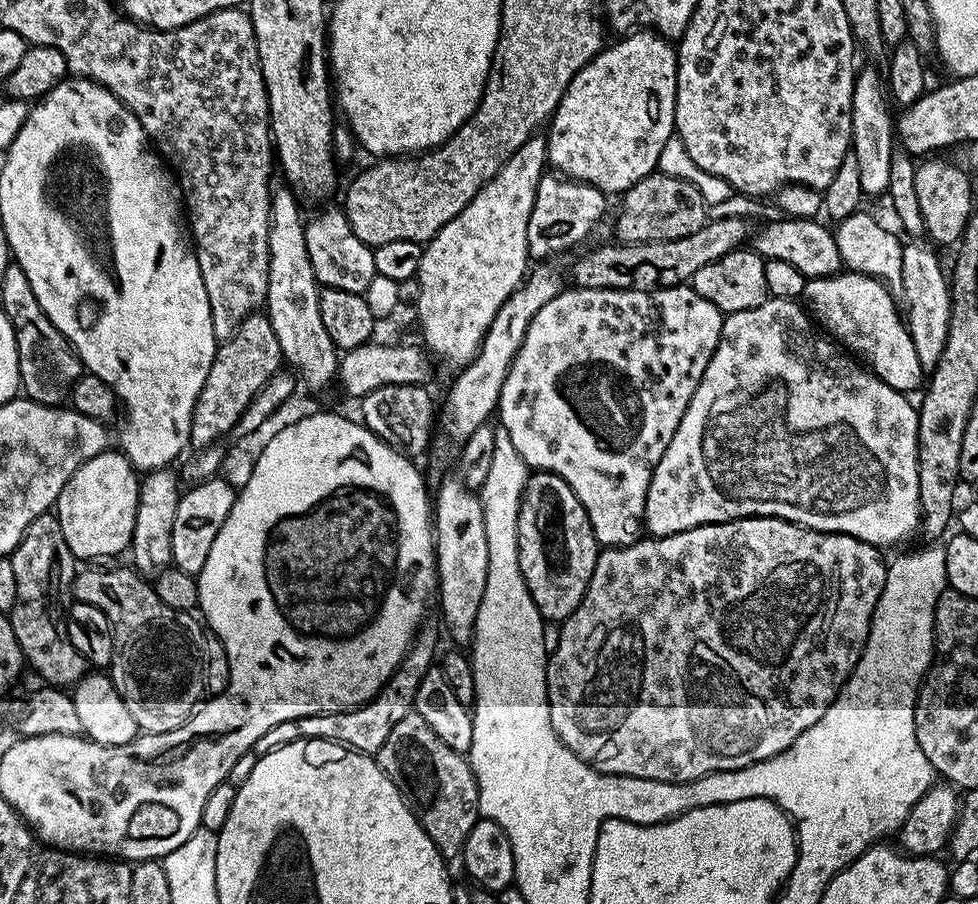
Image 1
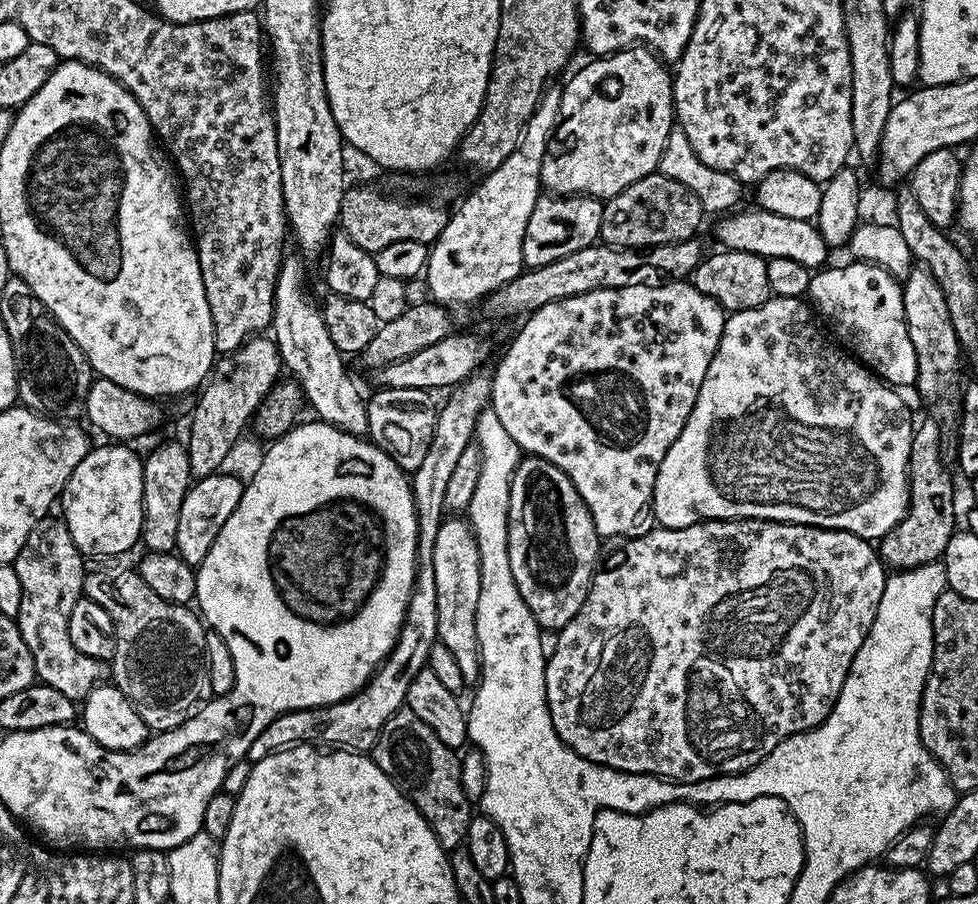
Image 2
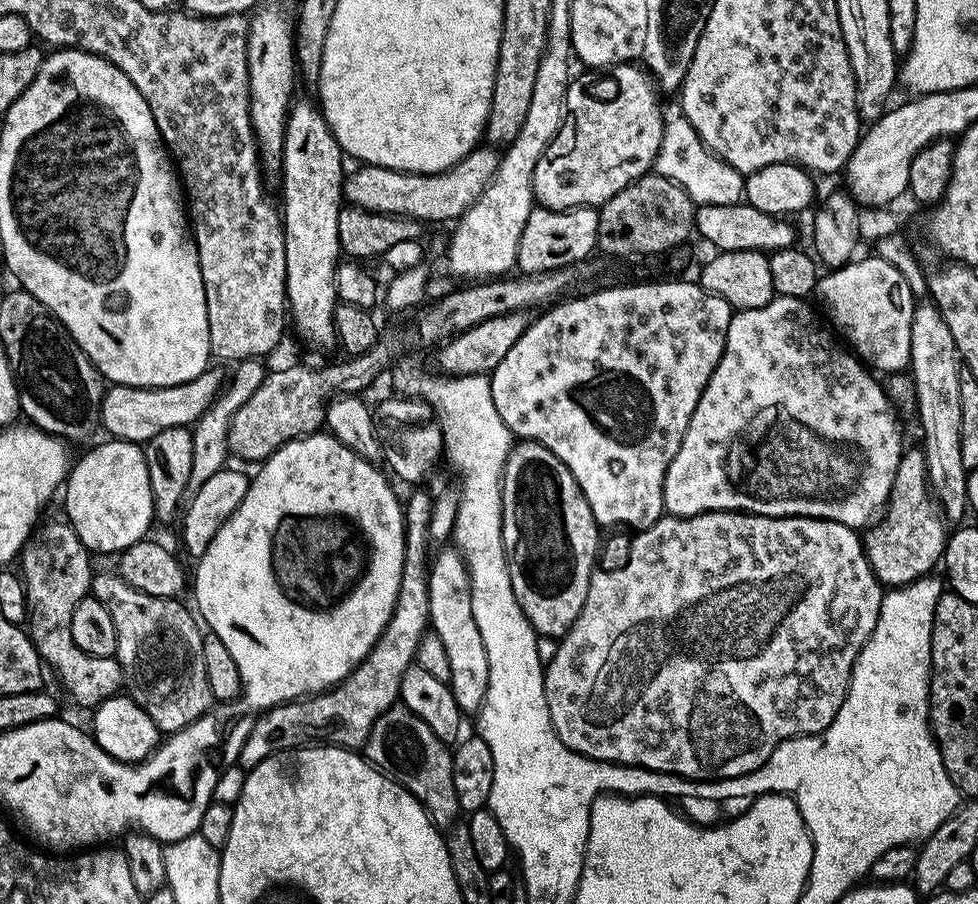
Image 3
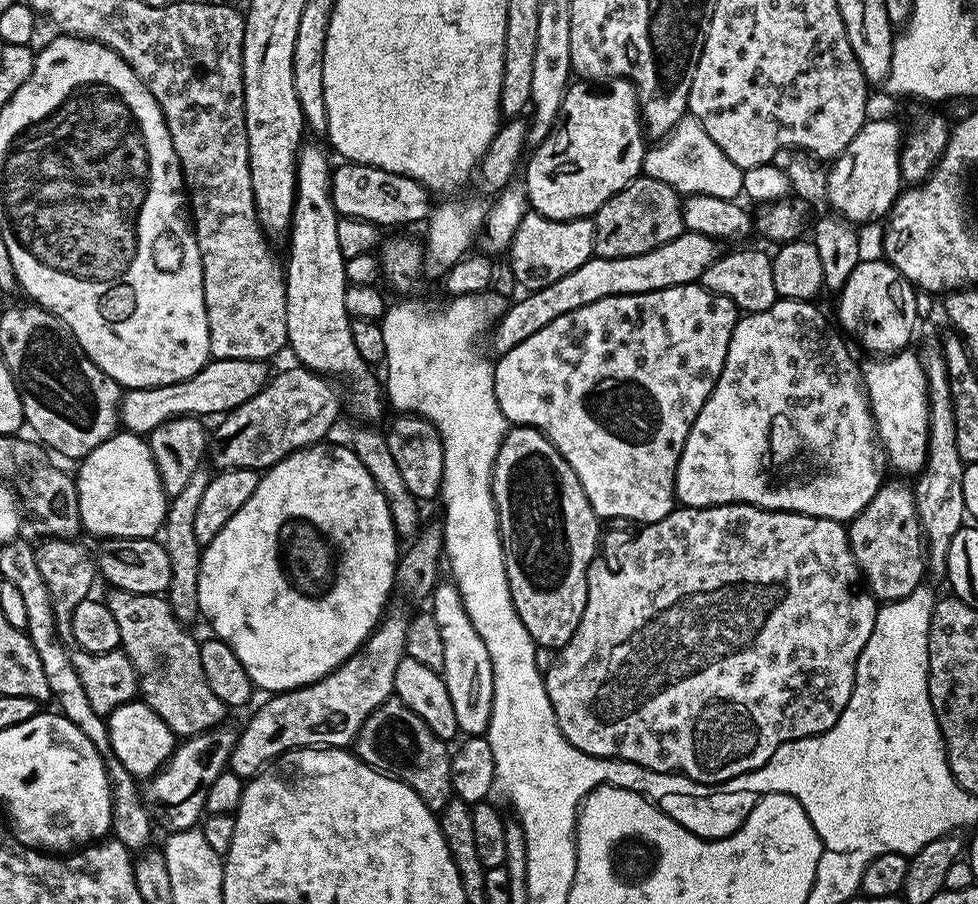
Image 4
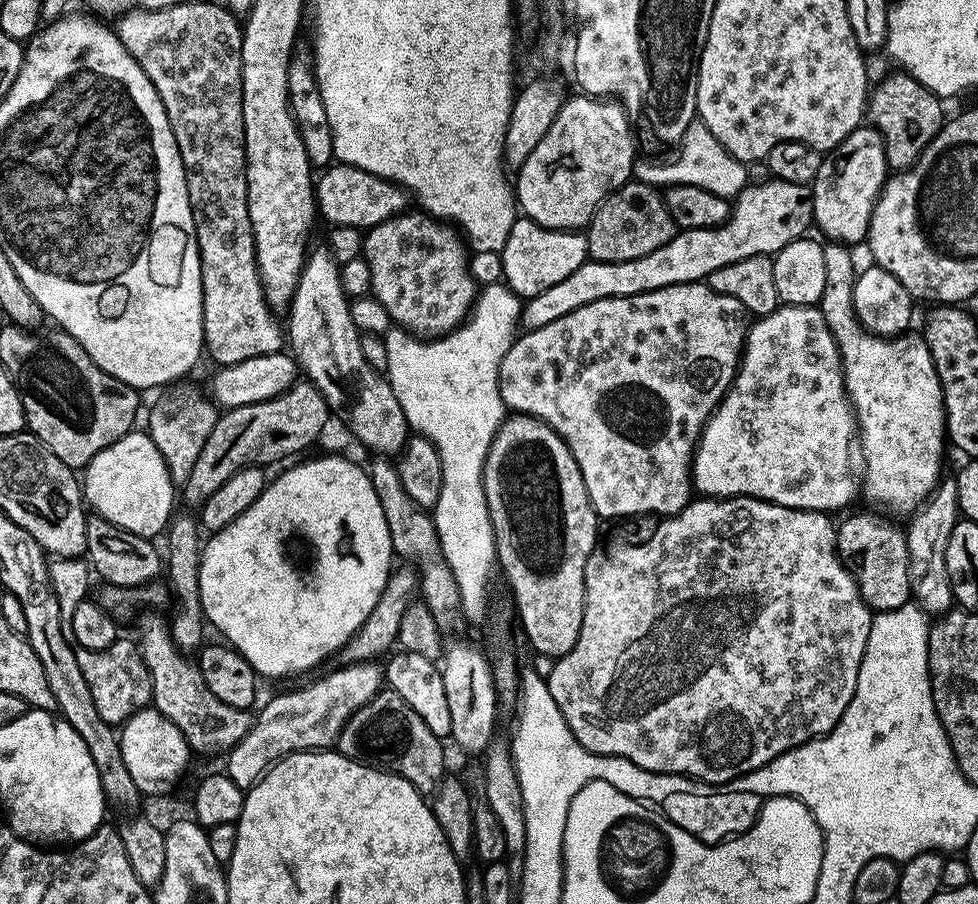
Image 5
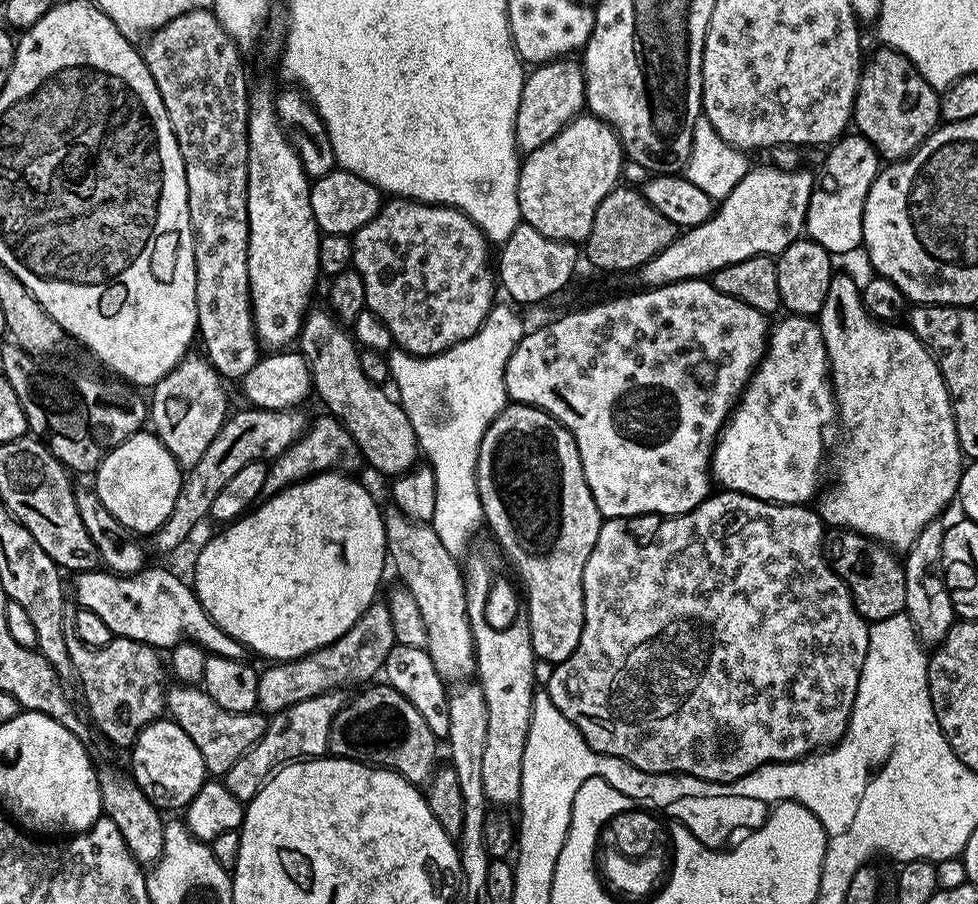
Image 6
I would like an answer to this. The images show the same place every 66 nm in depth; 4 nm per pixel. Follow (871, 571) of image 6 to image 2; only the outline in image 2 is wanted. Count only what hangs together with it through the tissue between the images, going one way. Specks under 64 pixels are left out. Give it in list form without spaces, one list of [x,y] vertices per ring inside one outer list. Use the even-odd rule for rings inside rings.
[[[924,420],[915,425],[910,442],[910,458],[908,459],[908,512],[890,530],[884,539],[879,541],[878,551],[881,560],[889,569],[905,572],[918,566],[937,563],[946,550],[946,542],[950,542],[952,533],[957,531],[956,524],[956,492],[952,489],[952,476],[948,473],[948,464],[944,461],[944,444],[940,441],[940,424],[936,420]]]

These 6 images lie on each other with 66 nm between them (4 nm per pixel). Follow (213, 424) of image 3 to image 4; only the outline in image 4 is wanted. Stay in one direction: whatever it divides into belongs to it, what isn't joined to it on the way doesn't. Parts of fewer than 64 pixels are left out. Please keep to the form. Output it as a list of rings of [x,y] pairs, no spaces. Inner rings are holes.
[[[202,466],[194,470],[194,478],[168,501],[168,512],[164,515],[162,529],[162,543],[166,554],[170,554],[170,586],[166,593],[168,604],[174,614],[185,626],[191,625],[192,619],[200,616],[200,603],[198,602],[198,574],[200,573],[200,553],[202,546],[198,538],[194,538],[194,517],[198,511],[198,502],[205,492],[206,486],[212,481],[213,473],[207,472]]]

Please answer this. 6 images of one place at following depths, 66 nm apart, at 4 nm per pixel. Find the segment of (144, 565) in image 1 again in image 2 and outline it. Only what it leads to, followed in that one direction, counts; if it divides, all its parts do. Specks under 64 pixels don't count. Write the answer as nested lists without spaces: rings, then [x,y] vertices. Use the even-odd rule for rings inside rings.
[[[176,440],[169,444],[160,444],[149,456],[143,457],[142,470],[142,530],[139,543],[145,544],[148,552],[171,552],[176,546],[178,517],[182,511],[182,498],[186,498],[194,483],[190,470],[190,458],[187,447]]]

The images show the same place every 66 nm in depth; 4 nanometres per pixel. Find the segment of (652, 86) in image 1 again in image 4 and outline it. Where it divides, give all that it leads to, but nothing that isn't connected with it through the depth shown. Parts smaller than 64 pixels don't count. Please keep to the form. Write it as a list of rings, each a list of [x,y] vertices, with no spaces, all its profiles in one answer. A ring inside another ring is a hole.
[[[609,78],[603,82],[576,82],[569,87],[560,107],[560,119],[550,135],[531,149],[523,169],[522,183],[529,209],[551,220],[582,220],[596,212],[618,190],[641,175],[646,151],[646,132],[640,119],[640,101],[629,80]]]

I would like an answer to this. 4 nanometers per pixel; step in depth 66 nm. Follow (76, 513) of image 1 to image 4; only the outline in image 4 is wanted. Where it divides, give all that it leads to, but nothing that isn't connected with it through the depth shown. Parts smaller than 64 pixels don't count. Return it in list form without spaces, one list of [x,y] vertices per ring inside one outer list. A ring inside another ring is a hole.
[[[117,431],[102,446],[90,450],[90,454],[79,461],[80,473],[75,473],[76,493],[78,494],[78,510],[80,526],[85,533],[109,540],[125,540],[126,538],[152,538],[164,527],[164,515],[168,512],[170,497],[164,493],[162,482],[158,478],[158,466],[154,462],[154,454],[150,450],[147,439],[135,436],[130,431]]]

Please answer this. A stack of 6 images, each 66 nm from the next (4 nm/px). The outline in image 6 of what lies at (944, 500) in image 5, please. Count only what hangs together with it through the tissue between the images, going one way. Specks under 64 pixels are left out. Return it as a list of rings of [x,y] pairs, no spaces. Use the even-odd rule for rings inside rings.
[[[943,523],[928,524],[922,530],[922,534],[918,534],[918,538],[914,538],[914,542],[908,547],[902,560],[904,577],[906,578],[904,612],[916,628],[916,636],[925,646],[935,646],[943,642],[952,625],[958,620],[948,593],[948,587],[944,581],[944,563],[942,562],[944,530],[945,525]]]

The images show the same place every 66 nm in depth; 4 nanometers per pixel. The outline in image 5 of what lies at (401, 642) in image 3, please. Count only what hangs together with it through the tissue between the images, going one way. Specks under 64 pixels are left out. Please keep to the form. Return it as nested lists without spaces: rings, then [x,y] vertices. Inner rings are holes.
[[[379,663],[345,664],[337,669],[305,688],[274,697],[260,713],[255,713],[250,734],[226,754],[226,774],[234,786],[253,788],[276,761],[292,752],[331,749],[351,716],[382,691],[384,669]]]

